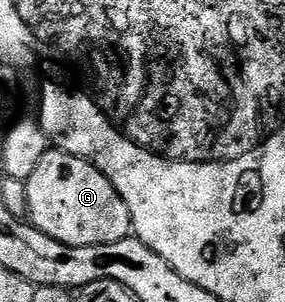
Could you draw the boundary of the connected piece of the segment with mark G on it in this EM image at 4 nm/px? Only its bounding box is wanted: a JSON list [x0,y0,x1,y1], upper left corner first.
[26,148,132,246]

